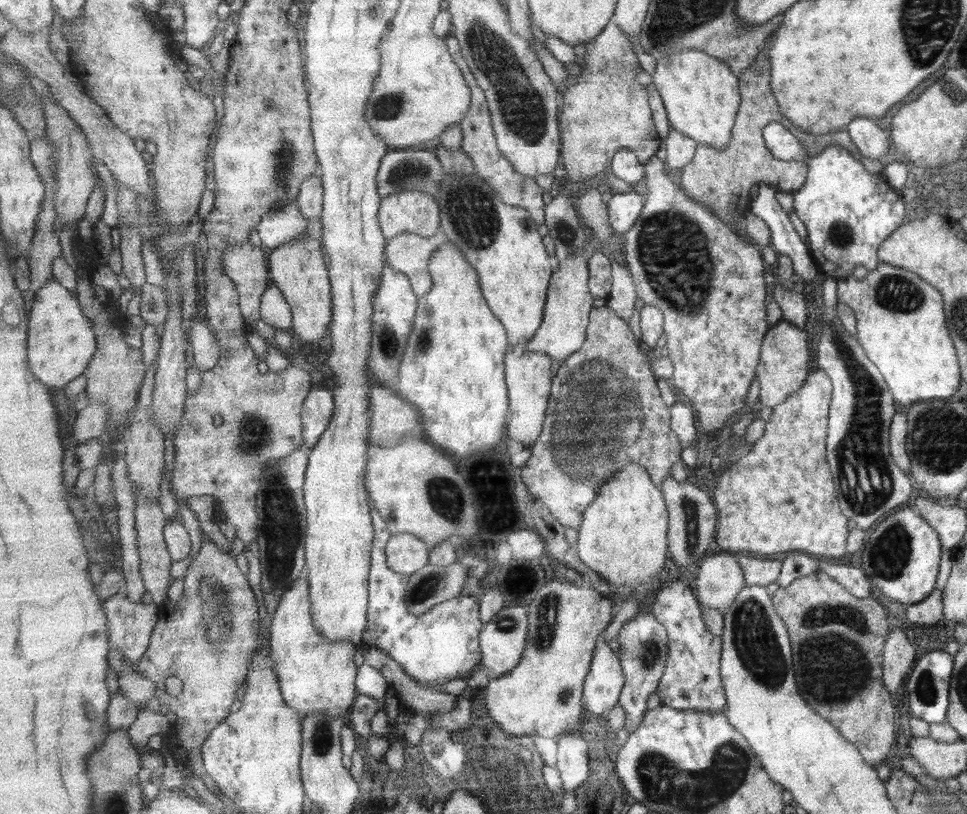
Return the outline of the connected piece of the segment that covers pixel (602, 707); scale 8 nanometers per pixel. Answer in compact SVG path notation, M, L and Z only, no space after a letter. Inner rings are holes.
M601 639L596 646L596 654L584 685L584 704L589 712L597 716L607 716L620 704L621 694L627 684L624 668L612 646Z

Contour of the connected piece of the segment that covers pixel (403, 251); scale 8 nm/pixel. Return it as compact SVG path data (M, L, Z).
M404 233L389 239L386 245L386 258L395 270L408 275L415 294L421 298L433 286L432 271L429 265L432 256L443 245L443 238L425 238L417 234Z

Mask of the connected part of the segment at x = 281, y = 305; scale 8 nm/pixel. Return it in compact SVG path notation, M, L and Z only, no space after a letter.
M272 284L265 291L261 306L262 320L286 332L294 326L291 306L278 286Z

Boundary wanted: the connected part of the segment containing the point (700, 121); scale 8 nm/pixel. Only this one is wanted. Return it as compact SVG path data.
M684 50L679 54L673 56L657 59L657 65L654 73L654 84L658 92L660 93L661 100L665 106L667 112L667 118L670 121L673 129L677 129L683 134L688 134L689 138L692 138L696 143L702 143L711 147L716 147L717 150L725 148L728 142L731 140L732 126L735 124L736 110L740 104L740 91L739 91L739 78L731 71L731 67L725 62L721 62L720 59L713 58L712 55L705 54L701 50Z

